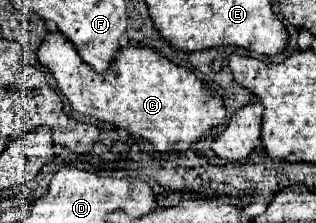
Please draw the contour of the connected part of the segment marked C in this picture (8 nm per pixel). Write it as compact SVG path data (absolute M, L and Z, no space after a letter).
M48 32L38 48L38 60L54 74L58 90L78 114L124 128L132 136L152 142L158 152L184 152L226 118L224 102L214 90L152 48L122 48L110 68L98 74L80 58L68 38Z

